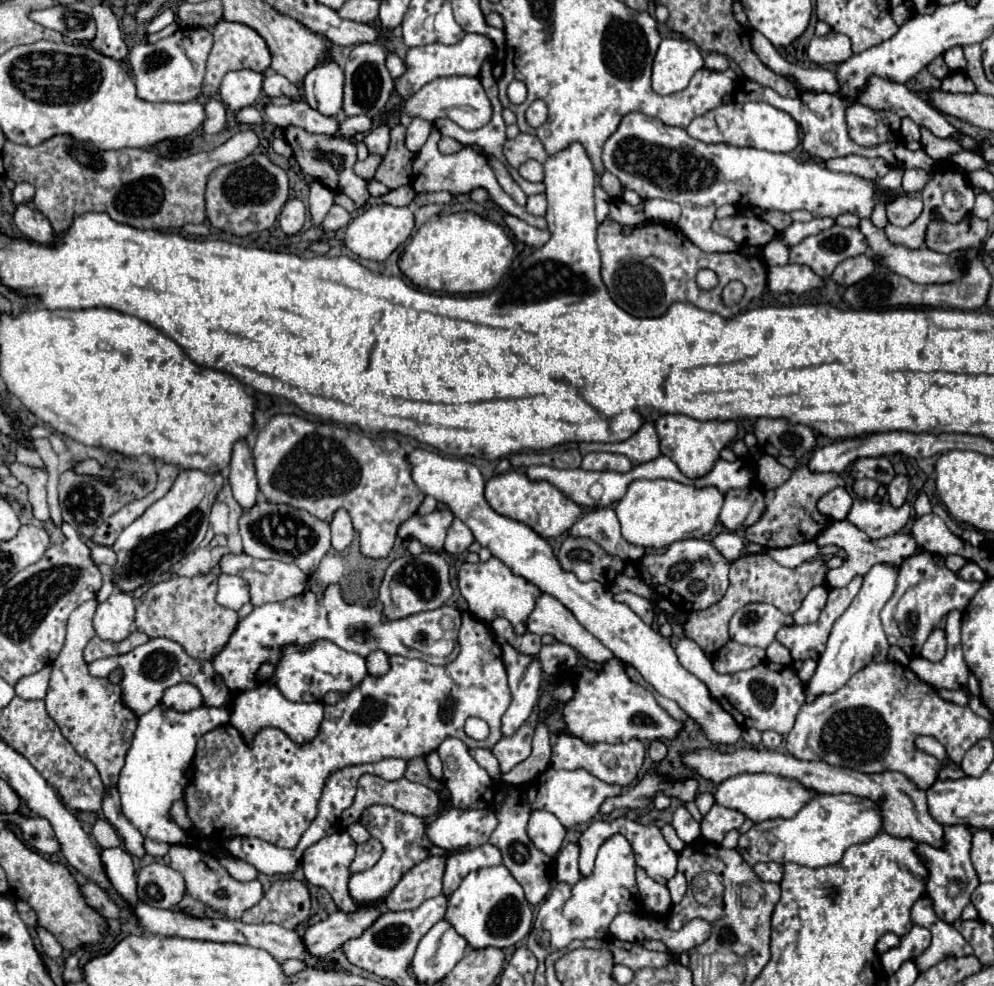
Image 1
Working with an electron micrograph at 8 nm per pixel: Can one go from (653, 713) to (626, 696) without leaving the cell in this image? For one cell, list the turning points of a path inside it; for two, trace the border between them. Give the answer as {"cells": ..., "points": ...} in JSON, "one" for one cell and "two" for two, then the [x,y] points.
{"cells":"one","points":[[644,706]]}

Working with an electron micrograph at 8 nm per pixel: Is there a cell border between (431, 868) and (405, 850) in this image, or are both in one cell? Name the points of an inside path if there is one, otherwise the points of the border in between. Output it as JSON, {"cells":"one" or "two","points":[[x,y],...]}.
{"cells":"two","points":[[384,899],[397,886],[401,878],[411,868],[423,862],[423,860],[427,860],[430,857],[443,857],[446,859]]}

